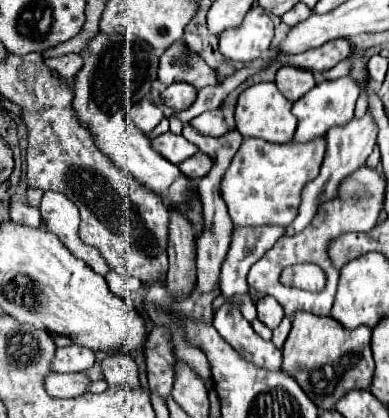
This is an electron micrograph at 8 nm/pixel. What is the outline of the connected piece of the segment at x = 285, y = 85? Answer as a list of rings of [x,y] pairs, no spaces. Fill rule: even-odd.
[[[283,65],[277,71],[275,83],[279,87],[279,91],[289,99],[289,101],[297,101],[301,99],[307,91],[311,91],[315,87],[315,77],[307,71],[307,69],[299,69],[295,65]]]

